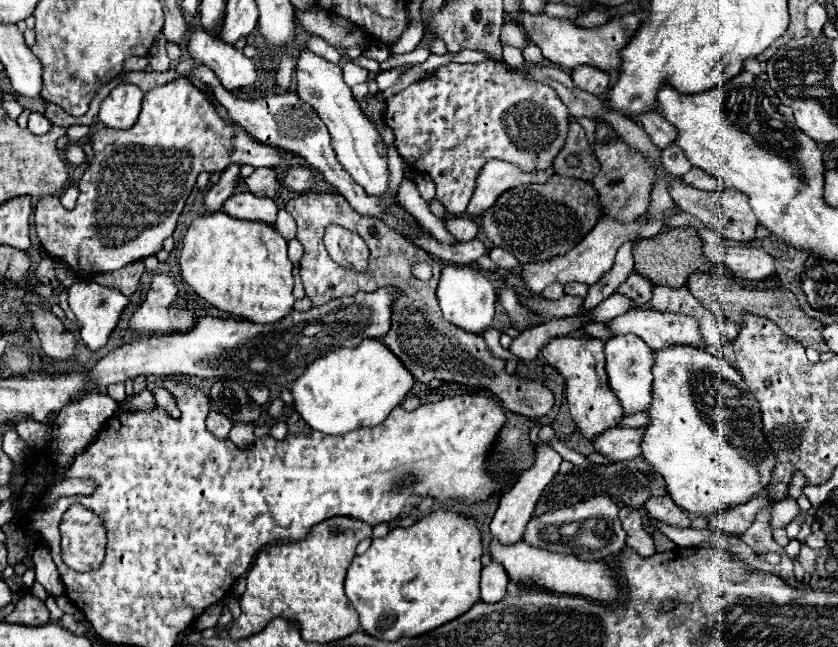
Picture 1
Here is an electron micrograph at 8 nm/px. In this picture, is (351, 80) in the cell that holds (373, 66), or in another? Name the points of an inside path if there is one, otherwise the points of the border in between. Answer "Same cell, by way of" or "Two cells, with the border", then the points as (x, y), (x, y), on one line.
Two cells, with the border (347, 63), (355, 63), (355, 65), (359, 65), (360, 67), (363, 67), (363, 69), (367, 69), (367, 71), (369, 71), (371, 75)

